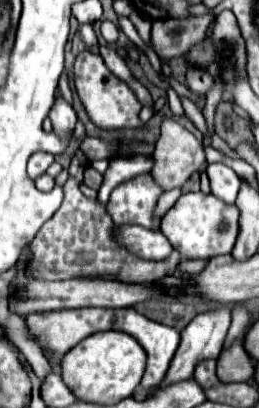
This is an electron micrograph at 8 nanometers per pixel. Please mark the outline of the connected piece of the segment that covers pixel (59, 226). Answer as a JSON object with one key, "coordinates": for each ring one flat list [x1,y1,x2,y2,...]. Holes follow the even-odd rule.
{"coordinates":[[78,150,70,164,70,178,66,180,64,200,56,214,38,230,30,242,30,262,34,262,34,278,44,280,70,280,70,278,110,278,120,282,154,282,162,274,176,274,182,256,174,252,174,258,166,262,148,262,130,254,112,238,114,222,106,214,106,206,98,200,90,200,80,192,84,170,88,166,86,156],[98,226,98,228,96,228]]}

